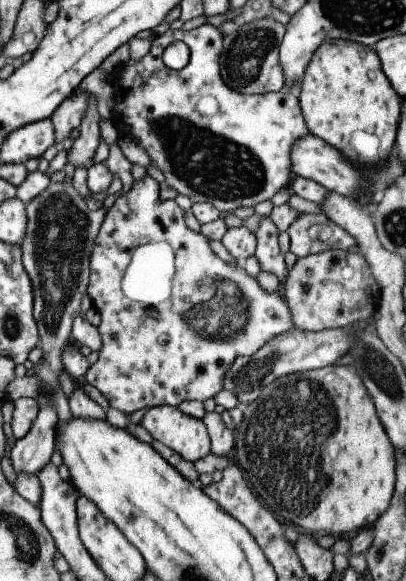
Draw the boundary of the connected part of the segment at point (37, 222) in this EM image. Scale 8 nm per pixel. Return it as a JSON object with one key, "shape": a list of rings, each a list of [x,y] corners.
{"shape":[[[50,181],[39,195],[33,196],[32,200],[29,200],[24,206],[27,223],[20,244],[21,263],[31,280],[32,316],[36,323],[38,346],[44,355],[40,364],[34,365],[34,374],[41,380],[45,391],[49,391],[54,387],[59,387],[56,376],[58,376],[58,372],[62,371],[60,353],[66,344],[70,343],[72,321],[79,316],[81,311],[80,303],[89,279],[89,254],[106,210],[103,206],[90,210],[71,185],[71,181]]]}

